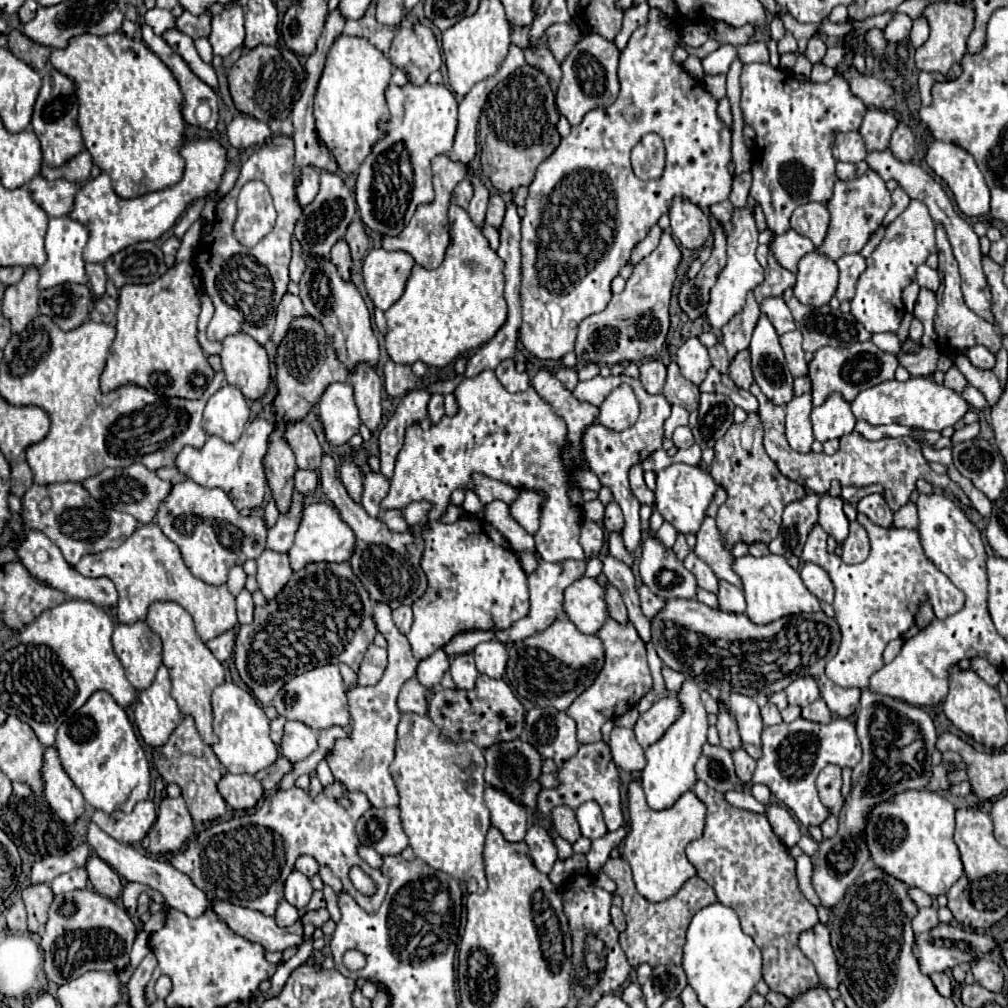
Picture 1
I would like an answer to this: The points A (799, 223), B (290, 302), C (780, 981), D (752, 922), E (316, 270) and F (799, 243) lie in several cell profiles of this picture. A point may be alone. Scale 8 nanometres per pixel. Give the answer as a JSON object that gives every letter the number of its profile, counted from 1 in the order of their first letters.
{"A":1,"B":2,"C":3,"D":3,"E":4,"F":5}

